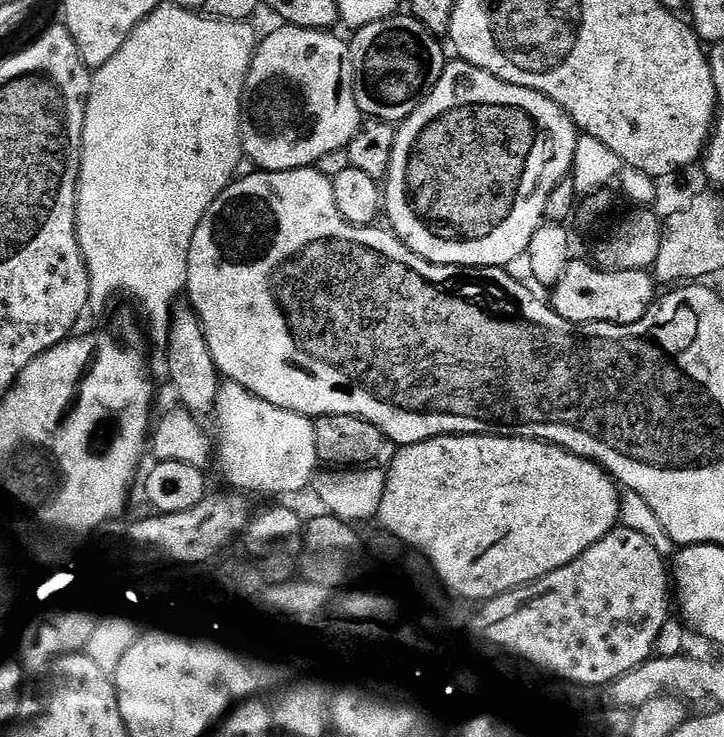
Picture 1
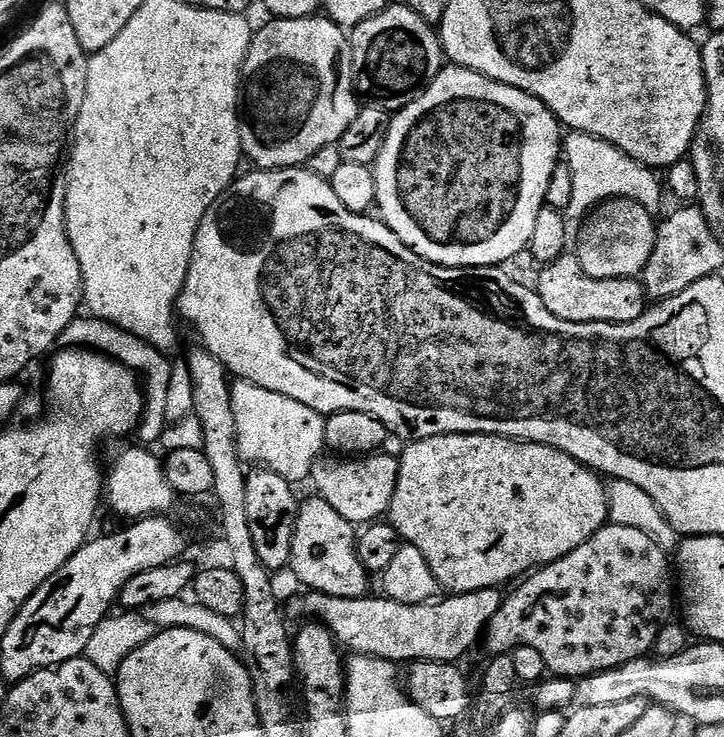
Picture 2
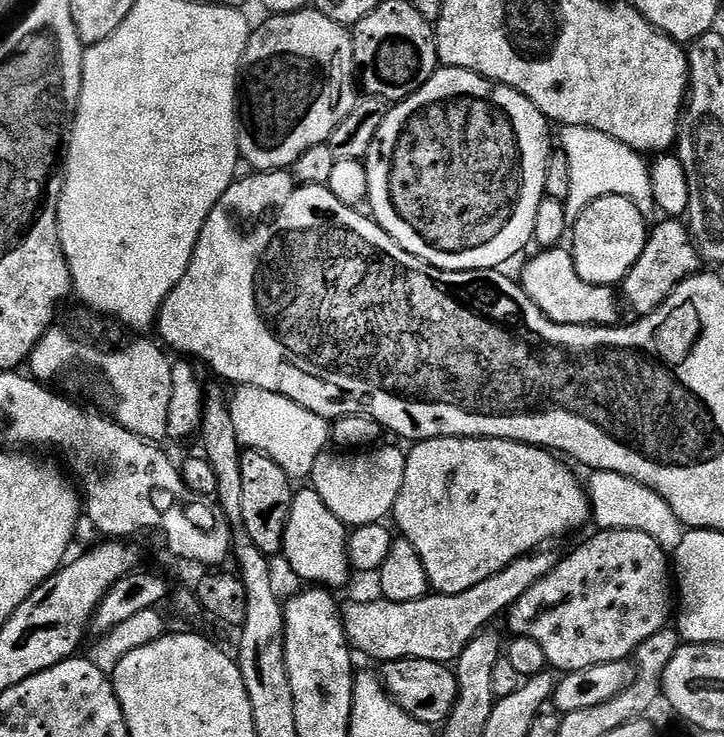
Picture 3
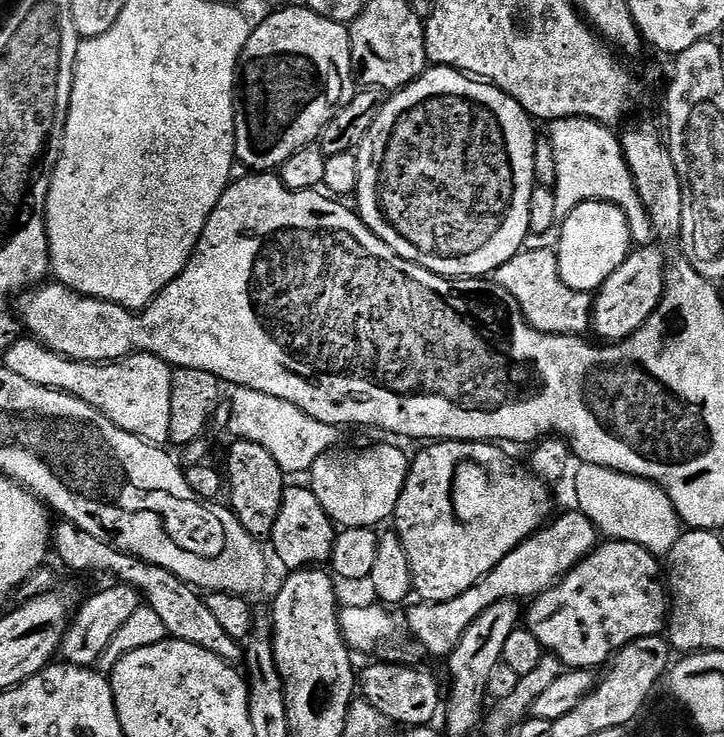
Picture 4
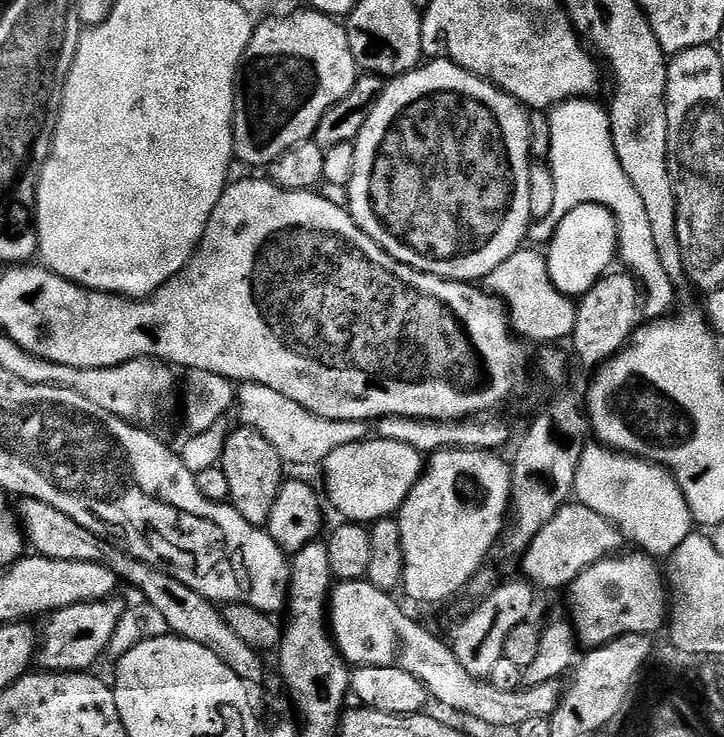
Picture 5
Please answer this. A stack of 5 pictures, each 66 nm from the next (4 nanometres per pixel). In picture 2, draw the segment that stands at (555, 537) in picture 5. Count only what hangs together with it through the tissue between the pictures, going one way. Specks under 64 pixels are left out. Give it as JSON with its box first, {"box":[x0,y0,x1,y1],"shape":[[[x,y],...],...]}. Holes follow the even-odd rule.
{"box":[286,588,505,664],"shape":[[[487,588],[486,590],[474,590],[473,592],[457,592],[449,595],[449,600],[436,600],[431,602],[425,602],[423,604],[403,604],[402,602],[394,602],[389,600],[387,596],[383,594],[369,594],[367,596],[359,596],[358,598],[334,598],[330,594],[322,594],[321,592],[314,592],[311,590],[303,593],[305,596],[296,596],[289,604],[286,604],[286,616],[289,621],[295,622],[319,622],[324,625],[325,628],[331,632],[332,637],[335,638],[337,645],[341,649],[347,650],[349,653],[357,656],[373,656],[374,658],[382,658],[383,660],[390,660],[393,662],[415,662],[417,660],[433,660],[434,662],[442,662],[443,664],[454,664],[463,661],[463,656],[475,646],[476,643],[481,643],[482,637],[485,635],[488,623],[494,618],[494,614],[498,614],[498,610],[502,606],[505,593],[500,588]]]}

